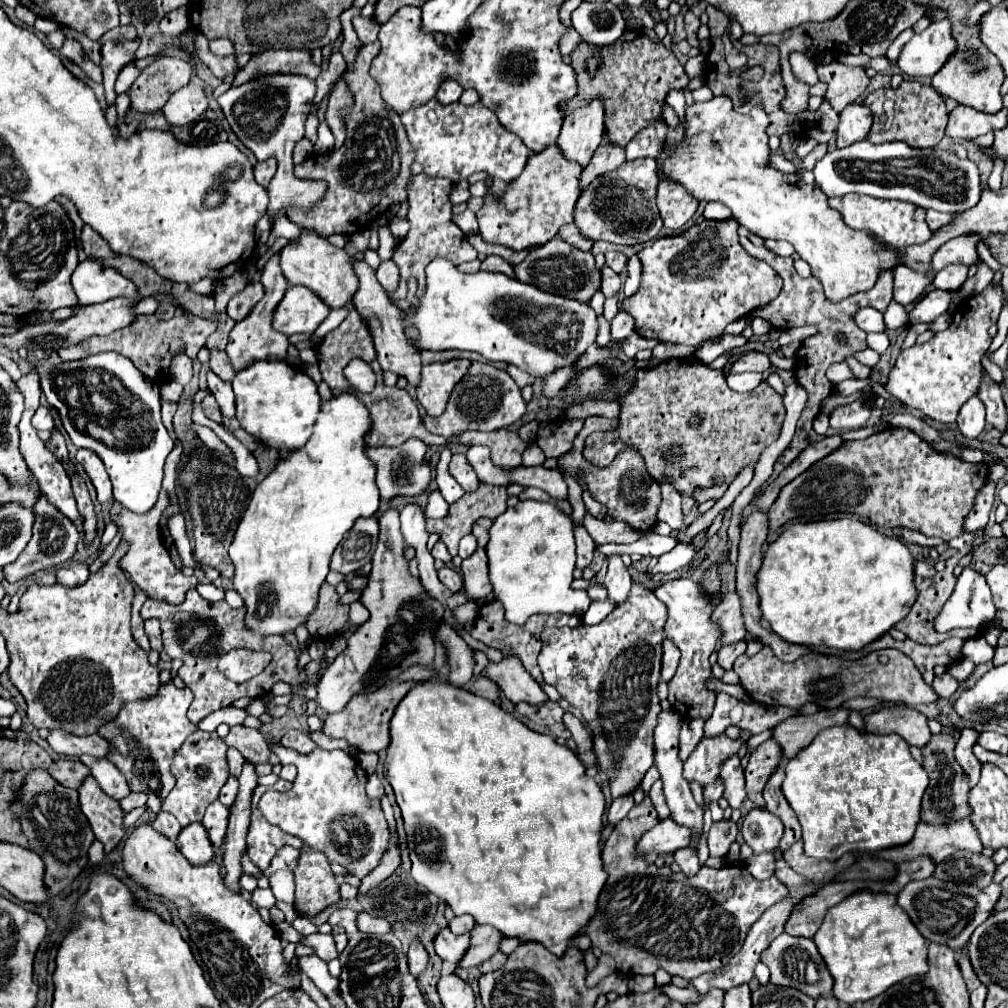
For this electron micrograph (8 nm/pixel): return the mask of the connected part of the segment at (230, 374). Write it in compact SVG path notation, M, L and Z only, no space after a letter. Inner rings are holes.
M212 351L210 353L210 369L222 379L222 381L232 381L236 371L230 365L230 359L224 351Z

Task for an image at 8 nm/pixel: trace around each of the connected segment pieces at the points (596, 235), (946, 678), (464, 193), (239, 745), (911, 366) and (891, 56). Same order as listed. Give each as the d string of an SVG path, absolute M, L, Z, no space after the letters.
M636 159L626 161L610 175L602 175L590 183L590 187L580 195L574 211L574 223L580 227L580 233L592 241L608 241L616 245L638 245L646 241L654 241L662 229L662 217L656 207L656 187L658 187L658 165L654 159Z
M944 673L944 675L940 675L940 677L934 679L932 687L934 687L934 691L936 691L940 697L952 697L952 695L956 693L956 689L960 687L960 683L958 683L952 675Z
M458 181L458 183L454 183L454 187L452 187L452 191L450 191L450 201L452 201L454 205L468 201L468 197L470 197L468 187L470 187L468 181Z
M236 725L230 729L230 733L224 741L228 747L233 746L238 749L244 755L244 759L254 763L254 765L260 765L260 763L278 765L280 763L280 759L270 751L264 737L256 729Z
M986 287L984 293L963 301L962 307L954 311L952 325L930 337L924 345L914 345L904 349L898 355L894 369L890 371L886 391L900 399L904 405L924 411L926 417L952 425L960 407L974 395L978 395L978 387L982 383L982 357L988 353L992 337L988 329L998 321L1002 309L1002 287Z
M912 28L904 30L896 40L889 46L885 57L888 58L892 64L896 64L903 46L915 35Z

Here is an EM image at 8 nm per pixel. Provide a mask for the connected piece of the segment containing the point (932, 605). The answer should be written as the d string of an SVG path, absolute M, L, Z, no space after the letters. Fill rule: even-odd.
M980 529L980 531L975 531L974 533L963 533L957 538L954 538L948 542L949 546L958 550L959 553L956 553L954 557L950 557L948 559L948 563L946 563L946 569L942 571L942 573L936 573L934 577L930 577L930 579L924 579L924 577L916 577L916 587L918 587L918 599L916 599L916 603L912 606L910 610L910 615L904 619L904 621L900 621L898 623L898 627L896 629L900 629L900 631L904 631L908 638L922 643L922 645L936 645L936 643L942 643L944 639L948 639L948 637L962 637L962 639L970 639L970 637L976 637L976 635L980 635L982 631L978 629L954 629L954 631L950 631L950 633L946 633L946 635L940 635L940 633L934 633L934 627L932 627L932 623L934 623L934 617L940 613L940 609L942 609L942 605L944 605L944 601L948 601L948 597L952 595L952 591L954 591L954 585L956 585L956 577L954 577L954 567L958 565L958 561L962 559L963 556L968 554L971 551L971 546L973 541L983 533L984 529Z

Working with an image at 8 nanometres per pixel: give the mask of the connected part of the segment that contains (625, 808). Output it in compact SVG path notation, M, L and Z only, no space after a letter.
M632 791L630 795L622 795L622 797L618 797L618 799L612 801L612 807L610 807L610 811L608 811L608 821L610 821L612 825L616 825L620 819L626 817L626 813L628 813L632 807L634 807L634 791Z

